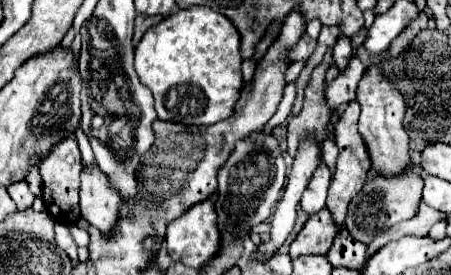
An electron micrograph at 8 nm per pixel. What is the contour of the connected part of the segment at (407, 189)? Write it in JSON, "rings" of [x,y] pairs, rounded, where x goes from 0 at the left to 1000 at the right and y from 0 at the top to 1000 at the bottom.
{"rings":[[[916,589],[911,611],[880,647],[854,647],[818,625],[818,647],[805,691],[774,742],[774,771],[765,793],[765,829],[774,836],[774,851],[805,887],[823,887],[831,858],[845,858],[871,815],[916,793],[925,771],[925,742],[933,735],[933,691],[938,691],[938,655],[929,625],[933,625],[933,604],[925,589]]]}

